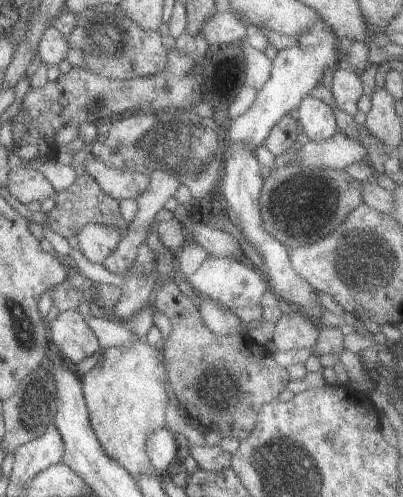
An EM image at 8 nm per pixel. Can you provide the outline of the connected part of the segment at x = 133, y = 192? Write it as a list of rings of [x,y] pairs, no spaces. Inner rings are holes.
[[[91,153],[86,161],[86,174],[92,176],[99,188],[114,199],[138,199],[145,191],[150,176],[133,171],[112,169],[99,162]]]

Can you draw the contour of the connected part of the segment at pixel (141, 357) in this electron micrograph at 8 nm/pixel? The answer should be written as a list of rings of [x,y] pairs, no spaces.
[[[138,338],[130,347],[103,350],[98,364],[80,378],[89,420],[97,440],[109,458],[118,462],[132,477],[141,473],[158,474],[145,454],[148,436],[165,427],[169,404],[166,393],[167,369],[160,345],[150,346]]]

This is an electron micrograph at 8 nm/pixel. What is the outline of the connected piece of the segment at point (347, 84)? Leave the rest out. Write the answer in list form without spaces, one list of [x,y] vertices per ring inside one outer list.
[[[345,66],[336,68],[330,90],[339,110],[352,116],[356,114],[358,102],[363,95],[359,73]]]

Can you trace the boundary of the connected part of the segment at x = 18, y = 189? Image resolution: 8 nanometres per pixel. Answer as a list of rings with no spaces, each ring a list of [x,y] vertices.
[[[30,165],[11,170],[7,178],[8,193],[24,205],[52,198],[56,192],[48,180]]]

